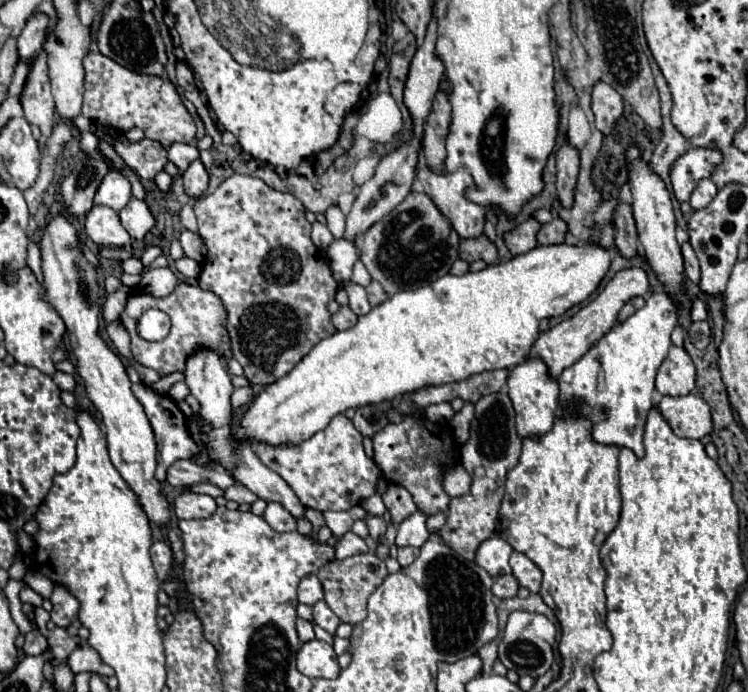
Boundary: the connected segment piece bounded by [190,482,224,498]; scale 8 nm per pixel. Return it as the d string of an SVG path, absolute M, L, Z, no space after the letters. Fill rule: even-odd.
M203 482L202 484L198 484L190 488L190 490L194 493L206 494L213 498L218 496L223 496L224 491L209 482Z

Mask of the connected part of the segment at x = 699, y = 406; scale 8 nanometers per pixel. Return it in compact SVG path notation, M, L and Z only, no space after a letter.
M700 394L664 396L658 408L674 434L682 438L704 438L712 432L712 412Z

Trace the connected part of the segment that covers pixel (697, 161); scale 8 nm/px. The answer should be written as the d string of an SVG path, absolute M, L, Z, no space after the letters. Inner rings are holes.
M690 148L672 166L672 186L680 202L686 202L694 192L698 180L708 178L712 170L720 164L722 156L714 148Z

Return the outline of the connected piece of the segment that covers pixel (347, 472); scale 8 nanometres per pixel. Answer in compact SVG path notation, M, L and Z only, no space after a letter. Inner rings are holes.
M344 414L334 416L326 430L302 444L280 444L274 448L266 442L254 442L254 452L270 470L284 478L302 506L320 512L350 510L352 506L358 506L362 500L376 494L376 482L382 476L376 462L366 456L362 448L362 434L358 434Z

